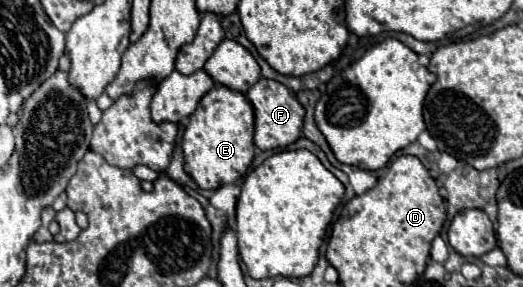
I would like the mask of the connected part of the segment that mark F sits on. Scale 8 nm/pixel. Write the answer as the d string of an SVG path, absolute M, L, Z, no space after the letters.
M261 78L255 86L249 88L249 92L245 96L251 102L253 112L255 112L255 146L259 150L285 148L301 136L305 110L301 108L301 104L293 96L293 92L289 88L285 88L281 82Z

